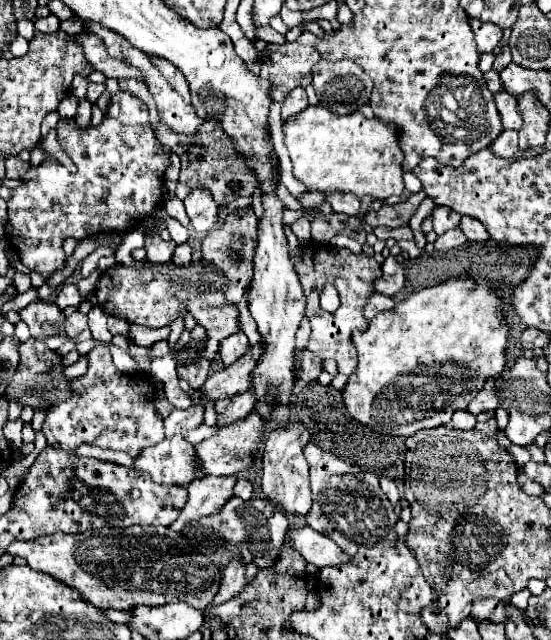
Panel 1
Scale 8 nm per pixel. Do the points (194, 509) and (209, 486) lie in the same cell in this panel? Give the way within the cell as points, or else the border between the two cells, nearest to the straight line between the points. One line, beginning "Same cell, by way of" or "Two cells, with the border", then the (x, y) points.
Same cell, by way of (196, 505)

